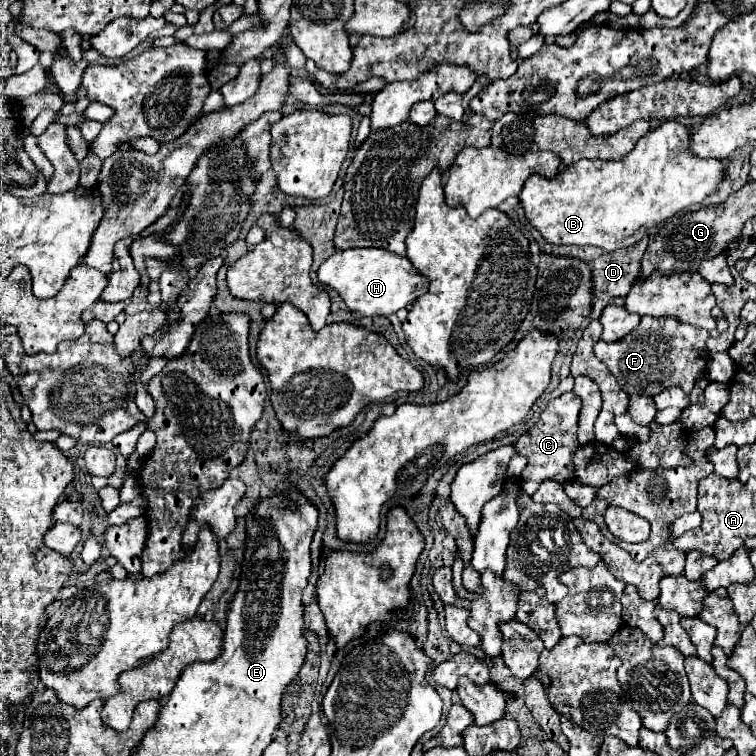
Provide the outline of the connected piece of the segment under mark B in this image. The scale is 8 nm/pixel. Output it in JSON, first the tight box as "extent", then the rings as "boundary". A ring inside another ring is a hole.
{"extent":[519,121,723,251],"boundary":[[[665,121],[651,133],[643,135],[631,153],[623,155],[617,161],[579,161],[565,171],[557,173],[553,179],[543,179],[541,175],[531,175],[523,191],[519,193],[521,207],[527,221],[543,235],[547,243],[553,245],[595,245],[605,251],[617,251],[629,245],[635,245],[643,235],[635,235],[641,227],[651,223],[667,221],[677,215],[681,209],[691,205],[701,205],[705,195],[711,195],[717,189],[717,183],[723,179],[723,167],[719,159],[699,159],[687,153],[689,131],[677,121]]]}

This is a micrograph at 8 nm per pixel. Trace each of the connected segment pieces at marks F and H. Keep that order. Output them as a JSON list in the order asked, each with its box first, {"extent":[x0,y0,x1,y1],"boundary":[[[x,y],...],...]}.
[{"extent":[595,317,711,395],"boundary":[[[641,317],[641,323],[635,331],[625,335],[615,343],[597,341],[595,355],[607,365],[615,375],[617,383],[627,395],[657,395],[667,387],[681,387],[687,395],[693,391],[697,379],[707,367],[709,351],[705,341],[711,337],[707,329],[697,329],[687,323],[675,323],[675,319],[655,319]]]},{"extent":[319,249,429,317],"boundary":[[[347,249],[335,251],[321,267],[319,281],[339,293],[349,311],[359,313],[363,317],[389,315],[395,313],[417,297],[427,293],[429,280],[413,267],[407,257],[391,255],[383,249]]]}]

